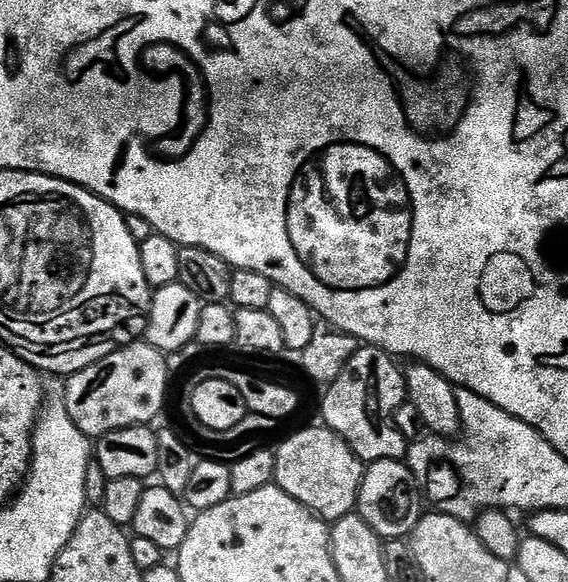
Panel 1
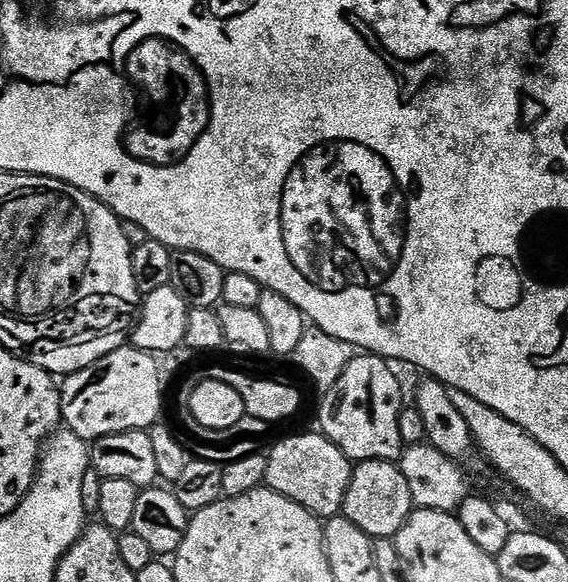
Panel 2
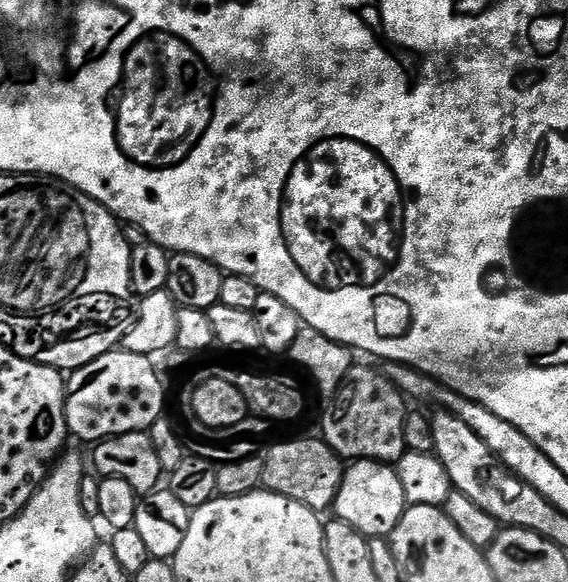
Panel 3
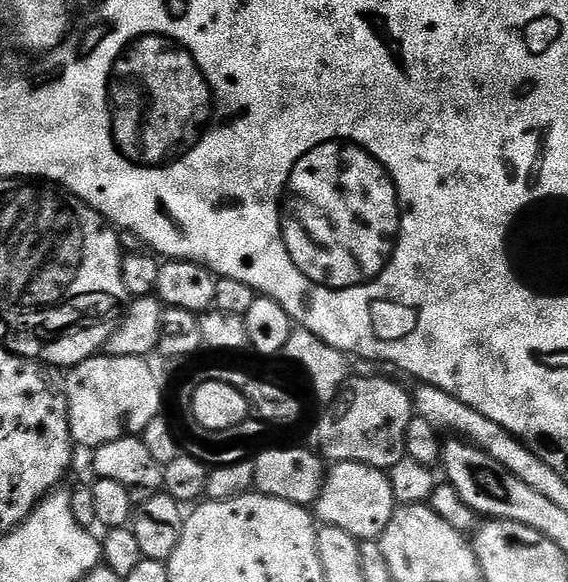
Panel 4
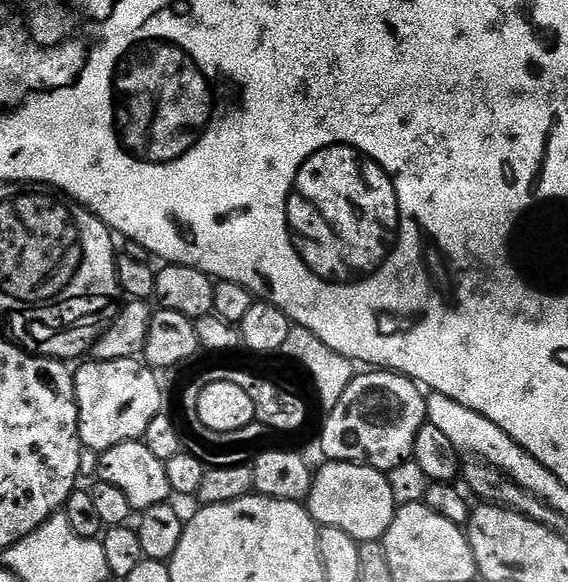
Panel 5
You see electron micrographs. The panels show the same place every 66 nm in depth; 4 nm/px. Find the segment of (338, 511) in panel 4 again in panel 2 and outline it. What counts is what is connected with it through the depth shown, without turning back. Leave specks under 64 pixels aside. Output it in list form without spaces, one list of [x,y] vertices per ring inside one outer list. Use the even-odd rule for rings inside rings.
[[[361,460],[353,467],[342,514],[373,538],[394,538],[414,511],[409,483],[399,463],[391,460]]]

